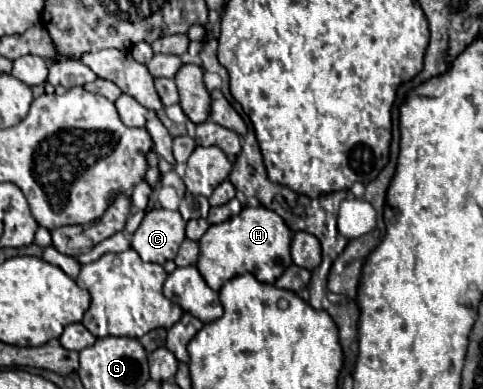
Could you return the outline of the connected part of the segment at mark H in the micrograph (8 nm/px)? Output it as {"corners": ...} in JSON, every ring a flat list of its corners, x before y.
{"corners":[[244,207,240,215,208,227,198,241,200,259,196,267,214,291,220,291,228,279,244,273,252,273,262,283,274,283,292,265,290,241,292,231,286,227,282,217,278,217,278,213,266,207]]}

